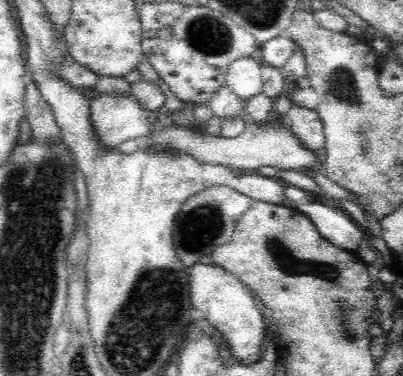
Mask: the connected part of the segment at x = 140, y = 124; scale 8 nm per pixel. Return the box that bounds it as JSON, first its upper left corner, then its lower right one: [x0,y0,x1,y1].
[90,92,156,150]

